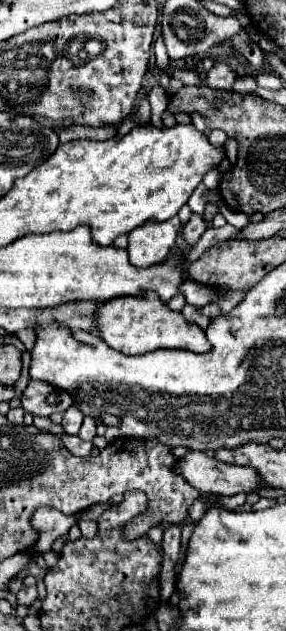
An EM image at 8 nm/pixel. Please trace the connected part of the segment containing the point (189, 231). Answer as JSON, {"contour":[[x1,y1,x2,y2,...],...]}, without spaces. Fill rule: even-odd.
{"contour":[[194,213,194,215,190,217,190,221,184,225,182,235,184,235,184,241,186,241,188,245,194,245,204,231,206,231,206,223,204,223,202,215,196,215,196,213]]}

